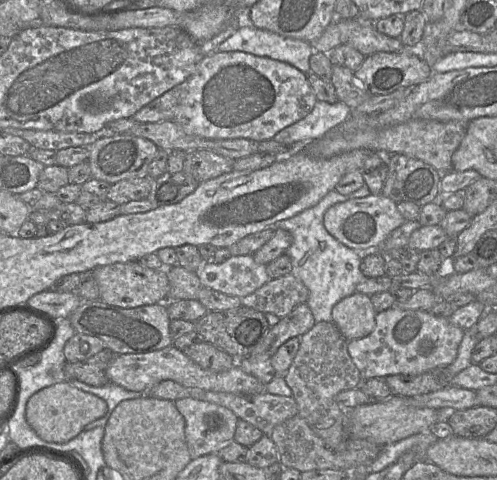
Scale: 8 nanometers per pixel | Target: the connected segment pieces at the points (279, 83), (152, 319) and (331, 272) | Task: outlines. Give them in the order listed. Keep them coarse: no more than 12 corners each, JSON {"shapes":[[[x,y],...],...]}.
{"shapes":[[[205,55],[173,121],[207,139],[272,140],[317,102],[305,73]],[[93,271],[73,293],[75,331],[115,354],[172,345],[166,303],[135,308],[99,299]],[[334,189],[268,227],[291,234],[290,274],[316,323],[367,279],[362,255],[326,230],[335,204],[370,194]]]}

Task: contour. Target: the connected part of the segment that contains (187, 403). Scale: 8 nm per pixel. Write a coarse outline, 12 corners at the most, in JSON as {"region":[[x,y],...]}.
{"region":[[190,396],[174,404],[192,459],[234,441],[238,417]]}

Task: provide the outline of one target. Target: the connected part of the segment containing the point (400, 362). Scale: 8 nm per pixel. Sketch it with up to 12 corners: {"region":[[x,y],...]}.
{"region":[[394,305],[347,348],[362,380],[449,366],[464,330]]}

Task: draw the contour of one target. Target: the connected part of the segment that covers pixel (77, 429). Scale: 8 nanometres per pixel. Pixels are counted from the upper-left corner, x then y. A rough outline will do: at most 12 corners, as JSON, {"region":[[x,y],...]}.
{"region":[[61,382],[33,394],[25,418],[65,443],[104,416],[103,399]]}

